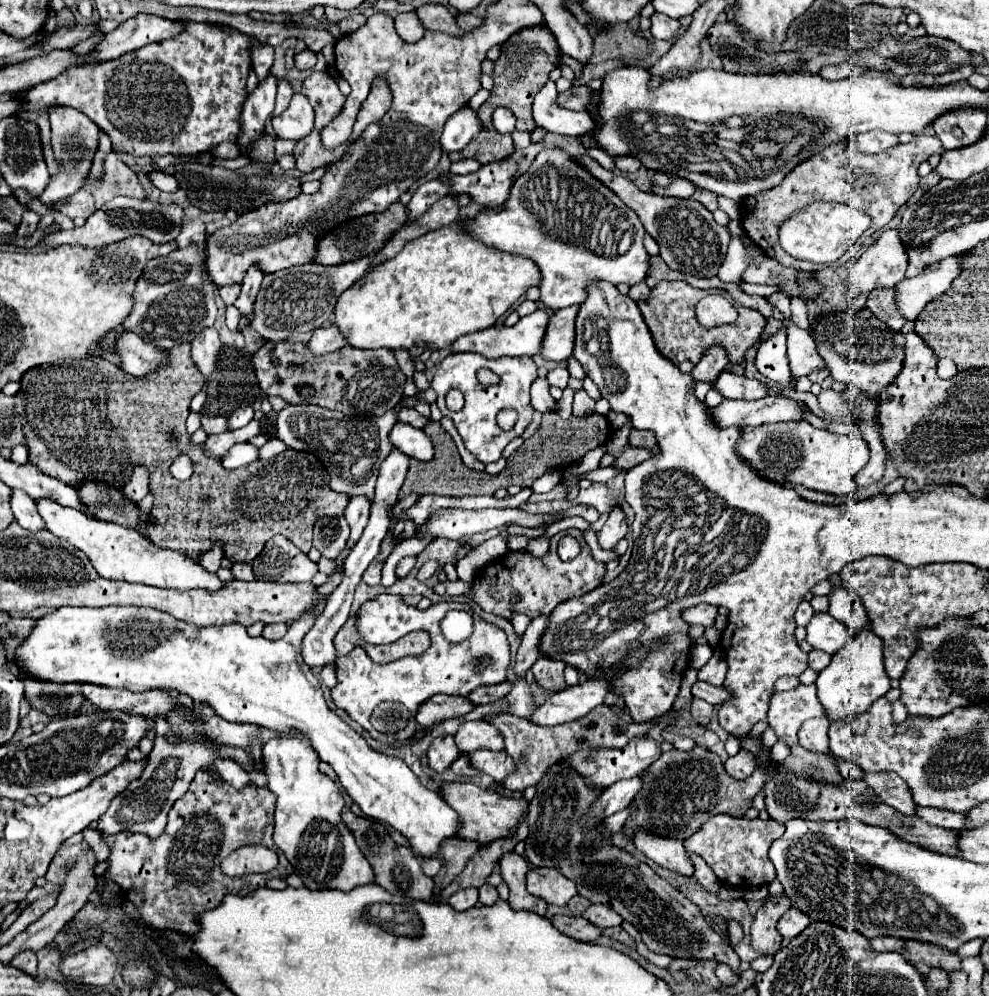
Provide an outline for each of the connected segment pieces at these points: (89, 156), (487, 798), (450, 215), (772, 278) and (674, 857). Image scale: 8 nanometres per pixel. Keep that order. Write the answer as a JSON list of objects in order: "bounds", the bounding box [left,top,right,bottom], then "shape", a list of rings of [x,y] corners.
[{"bounds":[39,107,99,207],"shape":[[[51,107],[49,117],[51,117],[51,131],[53,131],[51,145],[55,149],[55,157],[65,165],[65,173],[55,175],[49,187],[43,191],[43,195],[39,195],[39,201],[45,207],[51,207],[55,201],[73,195],[81,187],[83,177],[89,173],[95,155],[93,151],[97,149],[99,143],[99,127],[95,127],[95,123],[91,123],[91,119],[87,119],[87,115],[83,115],[81,111],[75,111],[73,107]]]},{"bounds":[437,781,527,843],"shape":[[[455,781],[441,783],[437,791],[447,801],[447,805],[451,805],[457,811],[457,815],[461,819],[457,835],[479,841],[479,843],[487,843],[487,841],[495,841],[495,839],[513,835],[517,829],[519,817],[527,811],[525,801],[515,801],[515,799],[507,799],[501,793],[483,791],[475,783],[455,783]]]},{"bounds":[371,193,461,267],"shape":[[[449,193],[445,195],[443,199],[439,199],[439,203],[435,203],[421,219],[417,219],[415,223],[411,223],[409,227],[401,229],[397,235],[393,235],[391,243],[387,243],[383,247],[383,251],[379,253],[379,257],[373,261],[371,267],[379,265],[383,259],[389,259],[393,255],[397,255],[397,251],[405,245],[405,241],[411,241],[411,239],[417,239],[421,235],[427,235],[439,227],[447,227],[451,223],[455,223],[459,219],[459,211],[461,211],[461,205],[457,201],[457,195],[455,193]]]},{"bounds":[743,257,821,297],"shape":[[[765,257],[763,263],[751,265],[743,273],[743,281],[747,281],[747,283],[761,283],[761,285],[779,285],[781,291],[789,293],[791,297],[815,297],[821,291],[813,279],[807,281],[805,287],[797,287],[795,273],[797,273],[795,269],[783,267],[775,259]]]},{"bounds":[633,831,693,877],"shape":[[[639,831],[633,841],[635,847],[659,867],[665,867],[685,877],[693,877],[693,865],[687,859],[681,839],[659,839],[659,835],[643,835],[643,831]]]}]

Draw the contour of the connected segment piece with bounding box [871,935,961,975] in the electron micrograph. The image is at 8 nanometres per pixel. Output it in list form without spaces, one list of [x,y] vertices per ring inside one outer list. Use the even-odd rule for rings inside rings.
[[[883,935],[871,939],[871,947],[875,951],[899,951],[911,965],[917,967],[921,975],[927,975],[931,967],[943,967],[945,971],[953,971],[961,965],[961,959],[955,951],[943,951],[943,947],[919,943],[913,939],[891,939]]]

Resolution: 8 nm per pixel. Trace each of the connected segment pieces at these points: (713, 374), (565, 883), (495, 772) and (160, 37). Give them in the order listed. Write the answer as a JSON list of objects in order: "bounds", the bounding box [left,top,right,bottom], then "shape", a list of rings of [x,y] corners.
[{"bounds":[691,345,729,383],"shape":[[[711,345],[705,355],[699,359],[699,363],[695,365],[695,369],[691,371],[691,377],[695,381],[709,381],[713,383],[717,379],[717,375],[729,365],[729,355],[725,351],[723,345]]]},{"bounds":[527,867,577,905],"shape":[[[529,867],[527,891],[553,905],[567,905],[569,899],[577,895],[571,879],[561,875],[557,869],[547,867]]]},{"bounds":[469,751,515,783],"shape":[[[473,751],[469,753],[471,765],[477,767],[481,773],[491,775],[497,783],[501,783],[507,775],[511,775],[511,771],[515,771],[515,765],[511,763],[511,757],[507,755],[507,751]]]},{"bounds":[95,13,187,59],"shape":[[[139,13],[127,21],[123,21],[115,31],[107,33],[105,39],[95,47],[97,59],[117,59],[123,53],[135,51],[149,43],[159,43],[181,35],[181,27],[187,27],[183,21],[171,21],[165,17]]]}]

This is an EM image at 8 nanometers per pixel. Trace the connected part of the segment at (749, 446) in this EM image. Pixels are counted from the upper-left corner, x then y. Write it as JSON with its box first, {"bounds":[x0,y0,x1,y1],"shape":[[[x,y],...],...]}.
{"bounds":[737,429,869,495],"shape":[[[743,429],[737,451],[765,479],[783,485],[799,483],[833,495],[853,495],[855,475],[869,461],[869,447],[863,437],[835,435],[823,429]]]}

